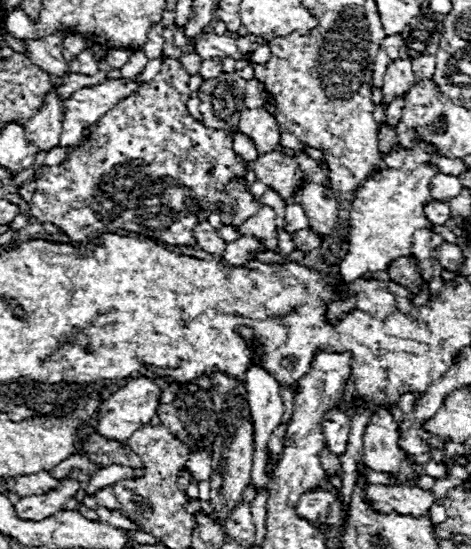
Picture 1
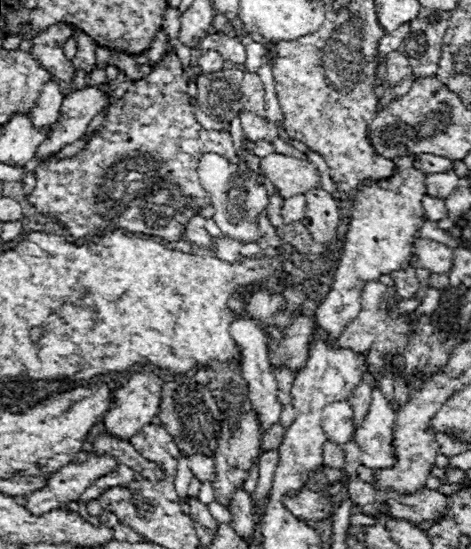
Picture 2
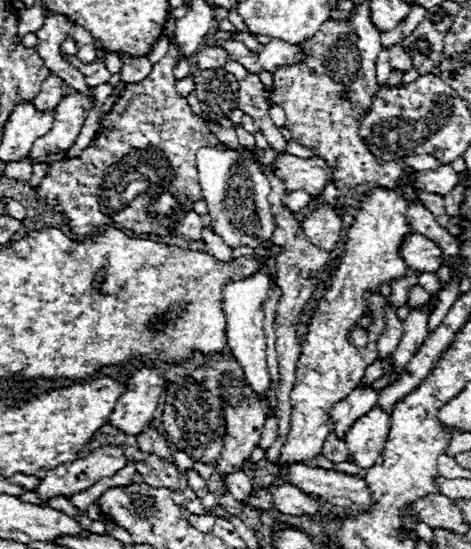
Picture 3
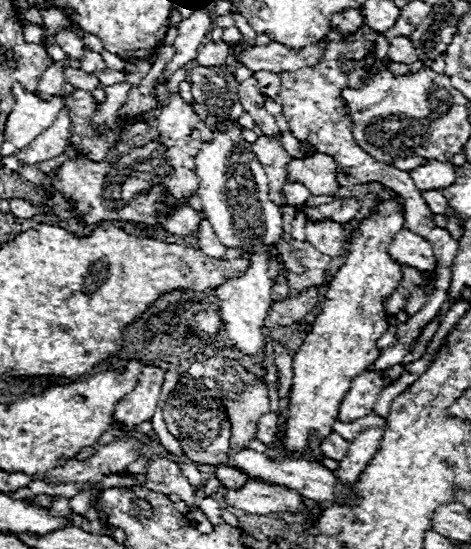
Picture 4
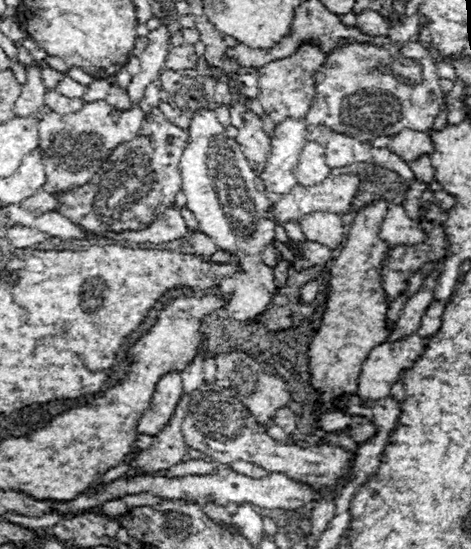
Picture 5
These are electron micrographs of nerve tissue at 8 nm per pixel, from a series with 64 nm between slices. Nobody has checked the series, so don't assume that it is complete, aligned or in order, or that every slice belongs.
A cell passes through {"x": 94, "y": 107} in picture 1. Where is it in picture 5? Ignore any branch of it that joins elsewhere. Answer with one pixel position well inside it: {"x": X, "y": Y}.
{"x": 32, "y": 176}

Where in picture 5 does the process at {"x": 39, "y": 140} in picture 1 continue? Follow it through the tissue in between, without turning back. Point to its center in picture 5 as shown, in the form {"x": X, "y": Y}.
{"x": 32, "y": 98}

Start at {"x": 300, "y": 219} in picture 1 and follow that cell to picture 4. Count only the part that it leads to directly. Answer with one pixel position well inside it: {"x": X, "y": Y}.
{"x": 296, "y": 195}

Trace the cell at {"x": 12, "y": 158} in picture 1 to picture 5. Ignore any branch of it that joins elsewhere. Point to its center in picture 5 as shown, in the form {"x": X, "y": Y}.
{"x": 13, "y": 140}

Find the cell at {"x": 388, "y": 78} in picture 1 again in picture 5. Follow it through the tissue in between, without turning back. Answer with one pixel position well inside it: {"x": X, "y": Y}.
{"x": 370, "y": 22}

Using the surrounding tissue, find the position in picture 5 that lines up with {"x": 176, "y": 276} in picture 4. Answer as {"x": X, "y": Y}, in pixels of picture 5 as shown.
{"x": 177, "y": 284}

